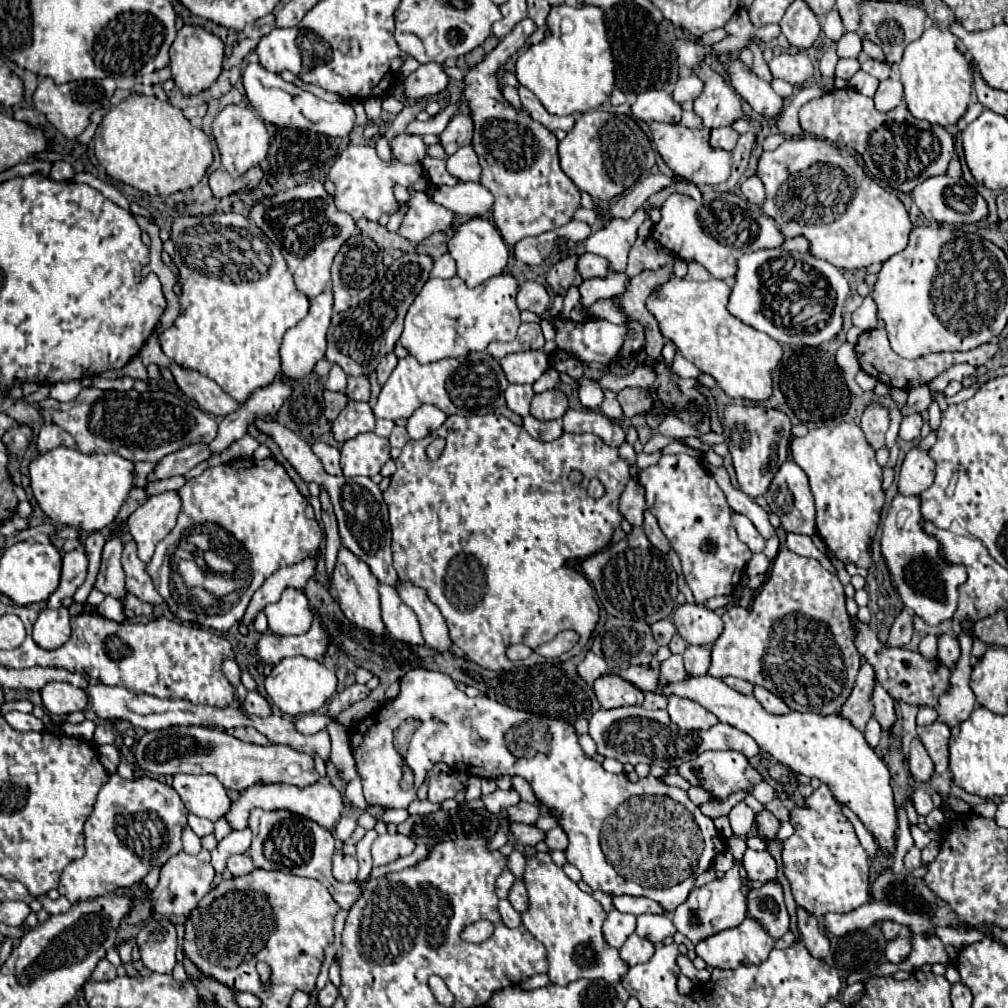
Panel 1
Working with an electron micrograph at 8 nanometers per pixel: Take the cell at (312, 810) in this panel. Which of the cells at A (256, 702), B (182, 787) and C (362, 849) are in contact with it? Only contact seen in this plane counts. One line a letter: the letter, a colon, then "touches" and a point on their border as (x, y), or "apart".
A: apart
B: touches (227, 809)
C: apart

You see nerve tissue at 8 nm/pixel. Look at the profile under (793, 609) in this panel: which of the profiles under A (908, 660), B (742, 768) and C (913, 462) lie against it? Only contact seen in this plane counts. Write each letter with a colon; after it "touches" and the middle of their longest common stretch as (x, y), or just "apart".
A: touches (855, 645)
B: apart
C: apart

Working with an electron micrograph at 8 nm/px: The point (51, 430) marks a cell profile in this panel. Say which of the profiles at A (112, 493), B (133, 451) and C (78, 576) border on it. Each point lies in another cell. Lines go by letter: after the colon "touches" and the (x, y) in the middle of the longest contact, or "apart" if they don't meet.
A: touches (55, 448)
B: touches (66, 431)
C: apart

